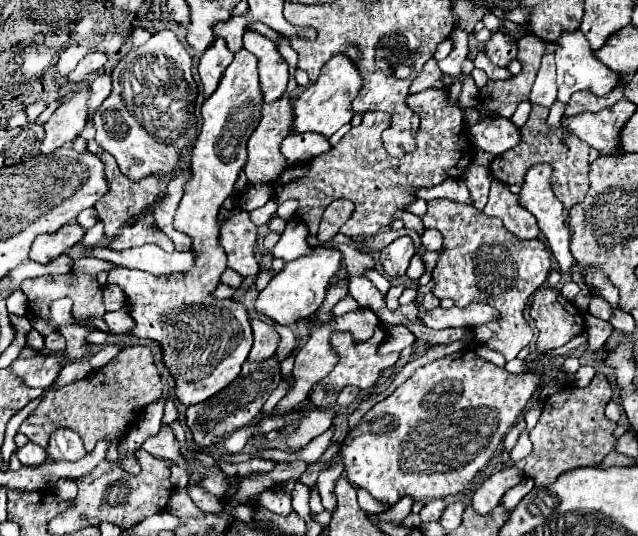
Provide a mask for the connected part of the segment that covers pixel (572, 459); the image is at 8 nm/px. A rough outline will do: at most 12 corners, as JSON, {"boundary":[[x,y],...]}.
{"boundary":[[564,385],[530,431],[518,467],[538,487],[596,467],[614,449],[612,387]]}

